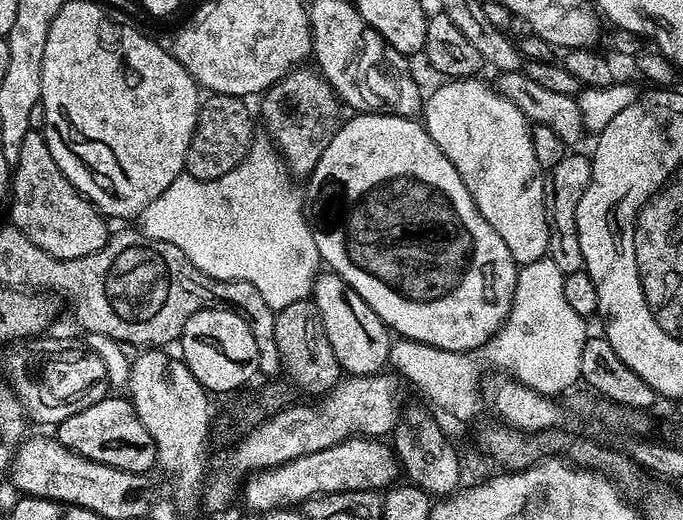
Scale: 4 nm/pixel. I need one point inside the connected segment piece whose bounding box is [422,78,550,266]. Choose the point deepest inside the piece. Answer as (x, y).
(489, 141)

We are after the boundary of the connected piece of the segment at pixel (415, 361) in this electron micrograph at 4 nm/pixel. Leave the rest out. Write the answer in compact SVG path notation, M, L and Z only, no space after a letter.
M396 338L393 339L392 349L388 352L388 364L396 367L406 379L417 384L442 411L449 412L450 415L457 416L460 420L468 420L480 408L480 392L476 389L476 383L480 380L480 355L479 351L451 352L417 340Z

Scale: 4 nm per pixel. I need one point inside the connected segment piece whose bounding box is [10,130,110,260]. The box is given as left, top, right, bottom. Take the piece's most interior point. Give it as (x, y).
(47, 208)

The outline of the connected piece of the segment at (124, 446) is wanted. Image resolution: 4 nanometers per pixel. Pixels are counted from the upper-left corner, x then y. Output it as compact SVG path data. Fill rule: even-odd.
M109 394L104 399L94 402L94 406L86 406L86 410L78 410L78 414L70 414L70 418L59 421L55 425L55 439L62 446L77 452L82 458L88 458L98 464L114 466L127 472L147 473L147 468L155 469L156 443L150 438L150 430L142 426L131 399L124 400L120 394Z

